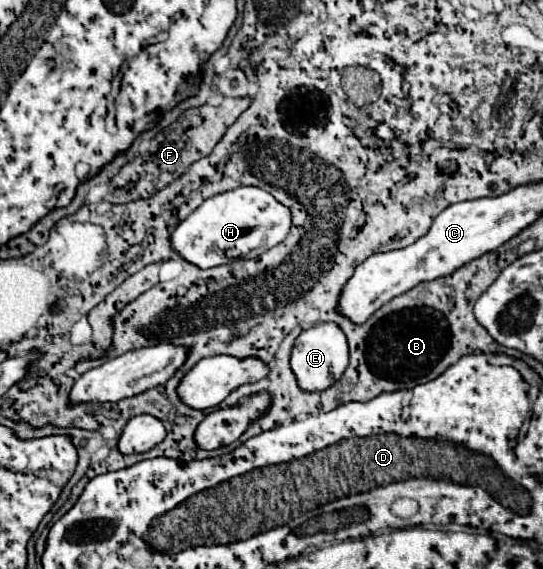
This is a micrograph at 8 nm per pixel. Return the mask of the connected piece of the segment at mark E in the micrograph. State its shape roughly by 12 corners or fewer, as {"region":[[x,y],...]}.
{"region":[[333,322],[303,330],[289,364],[303,392],[323,392],[349,364]]}

